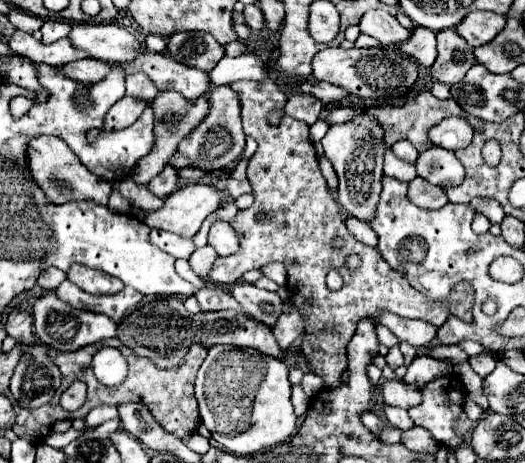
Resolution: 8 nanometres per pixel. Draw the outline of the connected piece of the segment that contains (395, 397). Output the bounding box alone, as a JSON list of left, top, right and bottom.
[381,379,421,409]

